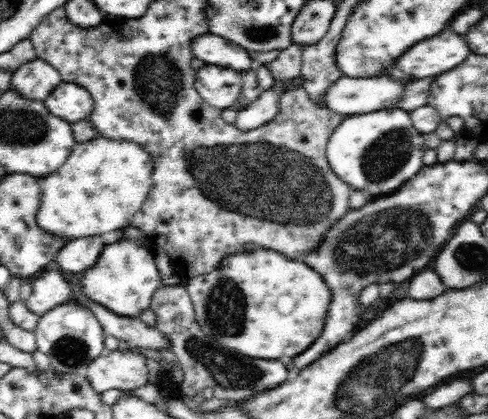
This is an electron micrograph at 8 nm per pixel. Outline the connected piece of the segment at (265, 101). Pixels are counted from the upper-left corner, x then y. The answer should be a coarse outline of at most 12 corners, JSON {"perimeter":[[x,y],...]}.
{"perimeter":[[274,84],[238,110],[234,127],[248,131],[278,114],[281,86]]}

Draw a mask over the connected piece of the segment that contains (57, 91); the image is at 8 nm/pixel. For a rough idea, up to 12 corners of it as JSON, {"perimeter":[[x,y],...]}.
{"perimeter":[[62,81],[43,100],[70,124],[89,119],[90,93]]}

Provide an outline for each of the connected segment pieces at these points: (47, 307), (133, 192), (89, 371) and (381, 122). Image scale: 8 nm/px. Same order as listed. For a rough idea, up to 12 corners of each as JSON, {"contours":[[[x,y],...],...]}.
{"contours":[[[48,267],[23,302],[25,311],[44,316],[76,299],[62,272]],[[100,135],[41,179],[36,219],[65,241],[119,231],[152,155]],[[107,351],[82,369],[92,388],[148,384],[145,357]],[[409,112],[346,116],[326,158],[345,183],[378,196],[424,166]]]}

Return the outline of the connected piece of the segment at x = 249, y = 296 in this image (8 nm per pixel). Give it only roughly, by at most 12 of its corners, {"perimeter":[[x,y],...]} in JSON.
{"perimeter":[[264,248],[190,278],[206,336],[266,360],[304,352],[333,299]]}

